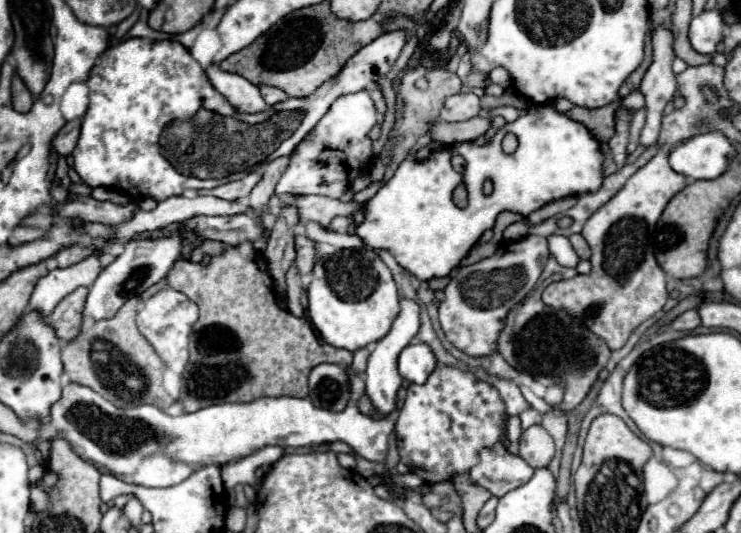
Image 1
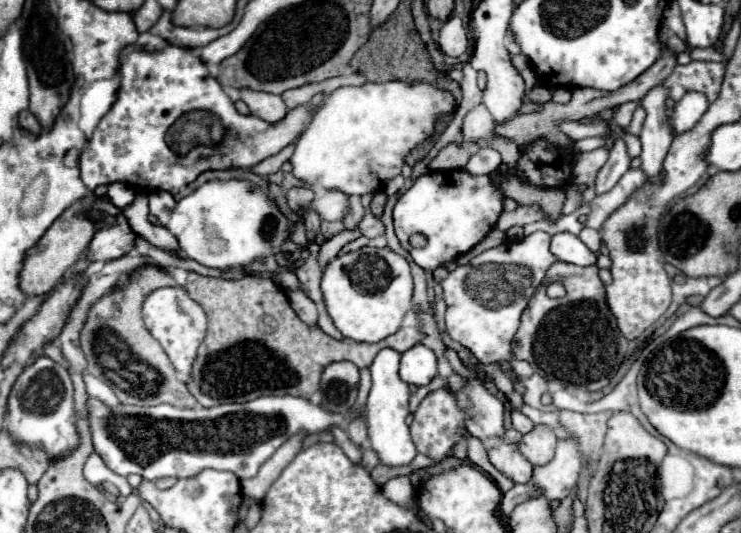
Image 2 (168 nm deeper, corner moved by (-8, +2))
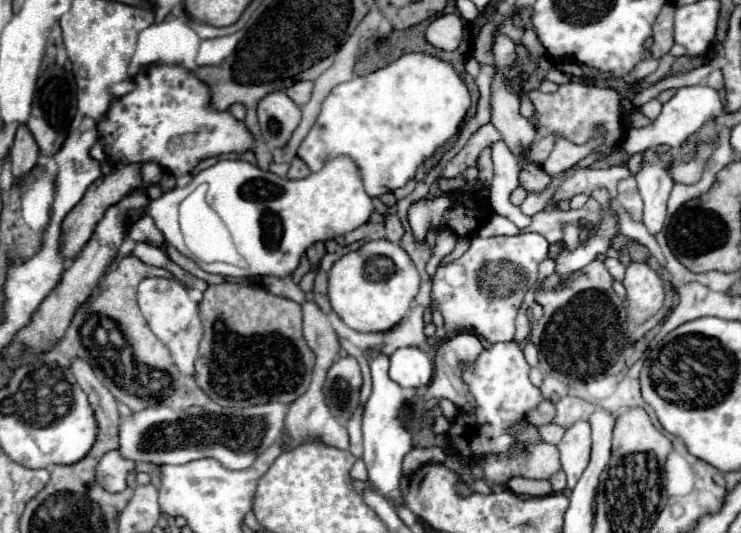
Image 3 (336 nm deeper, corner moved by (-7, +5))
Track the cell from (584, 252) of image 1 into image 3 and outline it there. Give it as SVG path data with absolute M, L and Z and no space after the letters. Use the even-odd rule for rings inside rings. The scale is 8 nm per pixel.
M606 258L606 268L608 268L608 272L612 274L612 278L614 280L624 280L624 272L626 272L626 266L620 262L620 260L614 260L614 258Z

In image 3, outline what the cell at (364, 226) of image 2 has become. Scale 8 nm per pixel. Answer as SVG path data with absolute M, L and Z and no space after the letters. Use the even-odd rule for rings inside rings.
M388 214L388 216L386 216L386 238L388 238L390 242L398 244L402 236L404 236L404 226L402 226L402 222L398 220L398 216Z

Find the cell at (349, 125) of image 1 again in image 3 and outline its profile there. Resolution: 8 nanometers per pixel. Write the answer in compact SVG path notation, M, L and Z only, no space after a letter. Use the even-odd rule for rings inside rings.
M422 52L402 54L392 64L368 76L358 76L350 82L332 88L332 92L326 96L322 104L322 110L312 130L300 144L298 156L310 166L312 172L318 172L328 160L332 160L332 156L340 154L352 156L352 160L356 160L356 166L360 168L366 192L372 198L376 198L406 186L406 182L414 178L418 166L460 130L468 110L470 110L468 88L450 62Z

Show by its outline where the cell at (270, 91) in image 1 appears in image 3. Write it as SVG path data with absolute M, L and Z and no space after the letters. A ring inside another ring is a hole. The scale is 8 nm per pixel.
M300 82L300 84L294 84L292 88L286 90L286 94L298 104L298 106L304 106L308 100L310 100L310 94L312 94L312 82Z

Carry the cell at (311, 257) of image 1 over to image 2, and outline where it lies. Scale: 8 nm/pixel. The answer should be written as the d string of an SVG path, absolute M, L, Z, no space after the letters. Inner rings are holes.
M343 229L341 233L333 235L333 237L327 239L325 243L321 243L321 247L319 247L319 255L317 255L319 265L325 267L331 259L335 259L335 257L339 255L339 251L341 251L341 247L343 247L345 243L349 243L349 241L353 241L353 239L357 239L357 237L361 237L361 233L359 233L357 229L353 229L353 231Z

